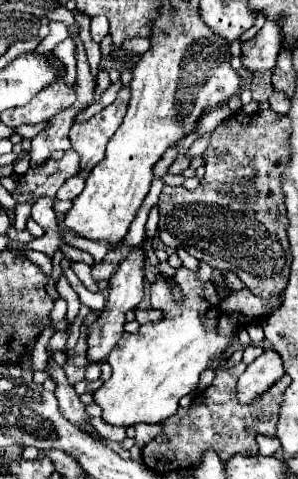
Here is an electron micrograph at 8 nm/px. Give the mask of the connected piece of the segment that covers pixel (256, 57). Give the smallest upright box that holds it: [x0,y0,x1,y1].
[241,22,281,72]

